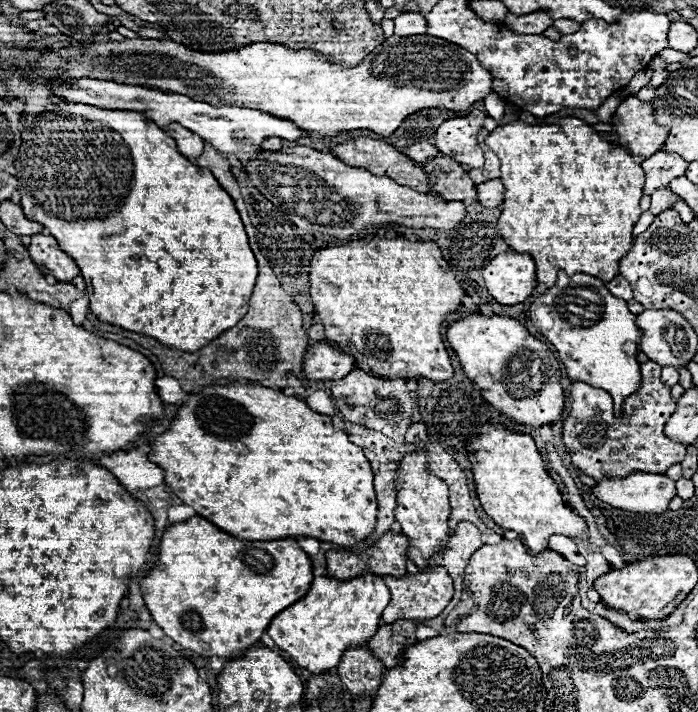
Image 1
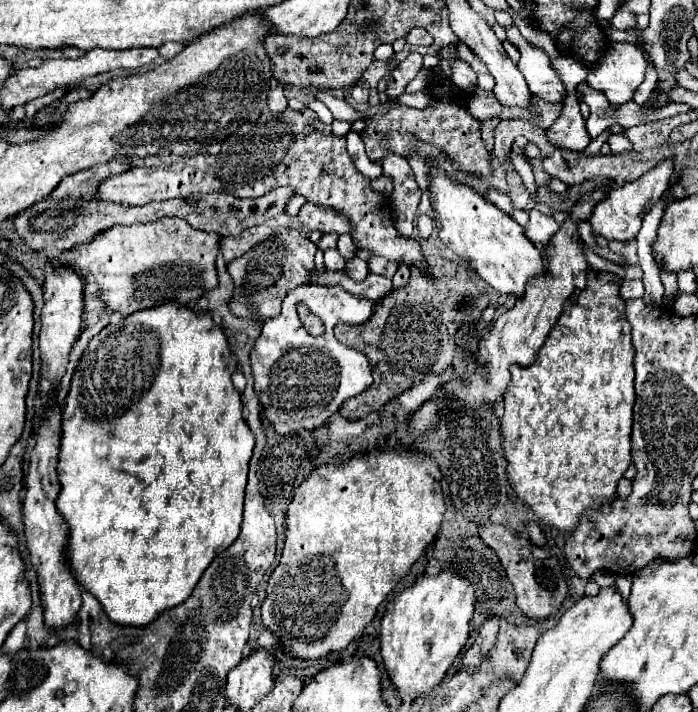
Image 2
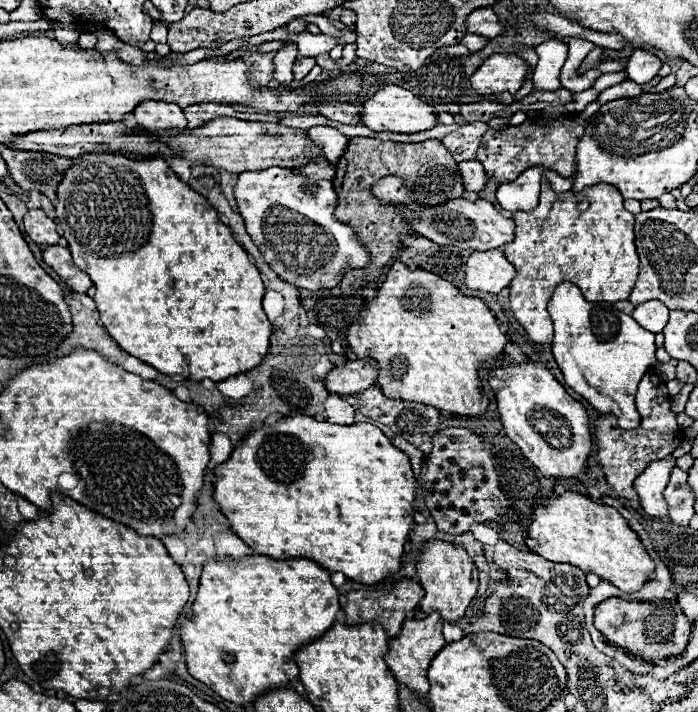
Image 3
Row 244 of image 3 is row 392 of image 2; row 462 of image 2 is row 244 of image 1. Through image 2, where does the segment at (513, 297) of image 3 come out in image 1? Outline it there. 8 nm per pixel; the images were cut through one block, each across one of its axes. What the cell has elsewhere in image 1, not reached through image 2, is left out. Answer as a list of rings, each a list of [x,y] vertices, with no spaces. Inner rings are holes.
[[[564,116],[552,124],[548,122],[542,122],[542,124],[526,124],[522,120],[514,120],[512,124],[506,124],[506,126],[498,126],[496,130],[492,130],[486,140],[484,140],[492,152],[498,154],[500,162],[502,162],[502,176],[500,180],[504,182],[504,188],[506,188],[506,196],[504,196],[504,202],[502,202],[502,214],[498,218],[498,228],[502,232],[502,238],[504,242],[516,250],[516,252],[526,252],[534,258],[536,262],[536,278],[540,284],[546,284],[546,286],[552,286],[554,280],[556,280],[556,274],[558,270],[564,270],[568,276],[572,274],[590,274],[590,276],[596,276],[604,282],[612,280],[616,274],[618,274],[618,262],[628,254],[628,250],[632,248],[632,228],[634,224],[638,222],[642,210],[638,208],[640,204],[640,198],[642,198],[642,190],[640,186],[644,186],[644,170],[640,170],[640,164],[634,162],[634,158],[622,148],[622,146],[614,146],[612,142],[604,140],[600,136],[600,132],[594,130],[594,126],[582,122],[580,118],[574,118],[574,116]]]

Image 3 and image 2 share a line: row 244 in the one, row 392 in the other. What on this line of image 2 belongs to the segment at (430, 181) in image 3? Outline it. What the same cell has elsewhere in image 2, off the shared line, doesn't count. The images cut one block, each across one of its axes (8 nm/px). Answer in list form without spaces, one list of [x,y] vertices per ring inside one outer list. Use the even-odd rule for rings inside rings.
[[[426,256],[426,266],[428,268],[424,272],[420,272],[418,268],[412,270],[412,278],[410,278],[410,284],[406,288],[392,290],[384,298],[380,298],[376,302],[376,310],[368,322],[360,324],[360,326],[352,326],[352,324],[338,324],[336,326],[336,338],[350,348],[362,350],[370,358],[370,364],[374,370],[374,384],[366,392],[362,392],[360,396],[346,400],[344,406],[340,408],[340,414],[344,418],[360,420],[360,418],[368,416],[370,412],[380,410],[384,404],[388,404],[394,396],[402,394],[404,390],[414,388],[426,376],[442,374],[442,370],[452,362],[452,358],[456,354],[454,336],[462,328],[462,324],[474,324],[476,320],[480,320],[480,314],[486,306],[504,304],[508,298],[506,294],[492,290],[466,264],[452,262],[452,260],[446,260],[442,256]]]

